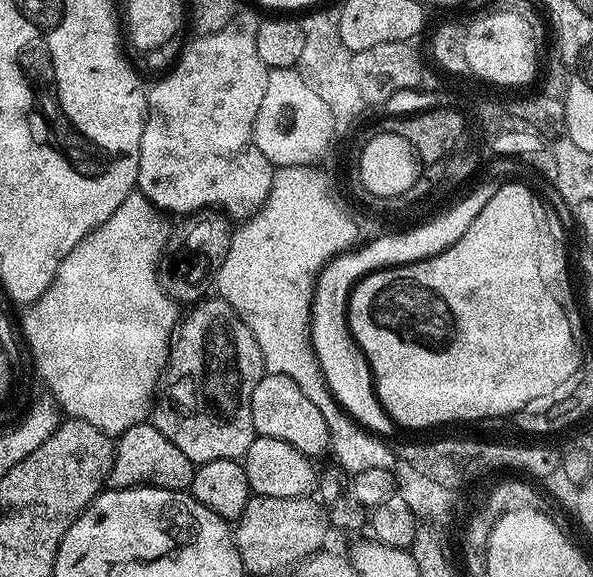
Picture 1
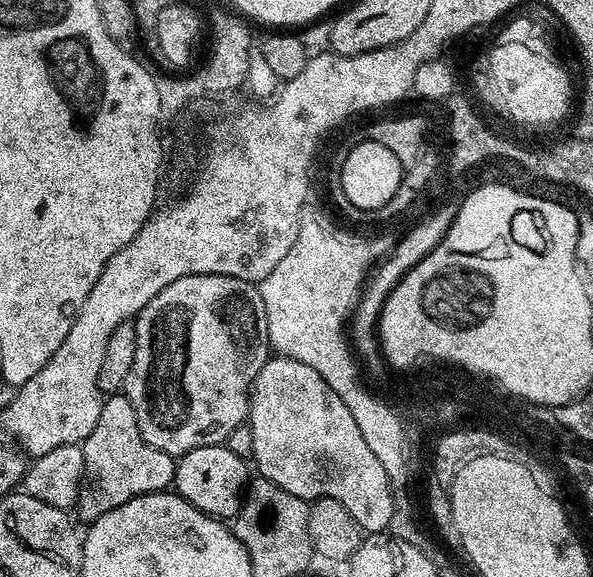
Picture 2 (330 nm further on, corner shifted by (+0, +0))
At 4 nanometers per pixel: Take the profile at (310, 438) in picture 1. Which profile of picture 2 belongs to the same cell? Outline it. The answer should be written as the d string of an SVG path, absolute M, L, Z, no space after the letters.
M279 354L268 359L252 384L250 423L254 434L252 460L263 479L309 502L320 496L338 498L338 502L350 510L350 518L354 518L360 528L364 525L364 520L360 520L364 512L368 512L368 516L372 516L372 512L380 512L380 516L384 516L385 526L392 526L388 512L394 514L394 498L388 500L384 508L376 504L376 496L392 495L392 483L386 470L382 470L378 458L374 458L370 446L366 446L366 438L362 438L358 422L354 422L350 410L346 410L346 402L342 402L342 398L338 398L338 394L334 394L334 390L330 390L330 386L318 378L318 373L310 370L310 366L302 366L302 362Z

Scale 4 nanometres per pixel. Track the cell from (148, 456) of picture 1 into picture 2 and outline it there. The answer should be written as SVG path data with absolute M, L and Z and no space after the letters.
M123 394L109 395L105 399L98 423L82 441L82 447L84 479L74 512L84 522L102 518L102 514L122 506L122 502L130 502L135 496L165 491L176 479L176 460L142 438L142 430L138 430L138 414L134 414L134 406Z

